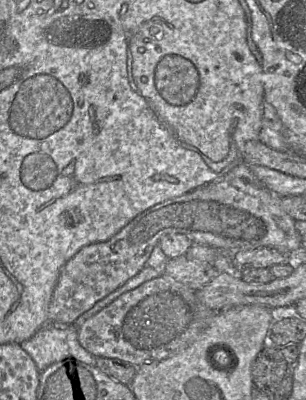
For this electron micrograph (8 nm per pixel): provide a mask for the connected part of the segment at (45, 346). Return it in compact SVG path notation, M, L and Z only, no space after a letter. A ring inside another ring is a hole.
M48 324L32 338L20 343L39 371L61 360L82 360L105 369L105 358L90 352L79 339L74 325Z

